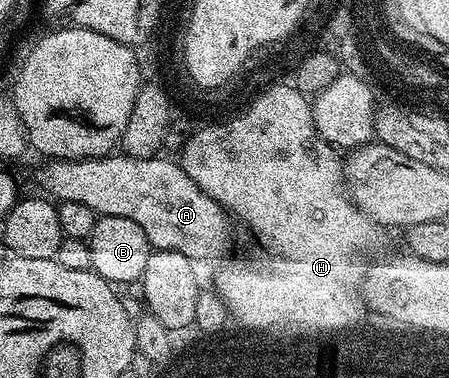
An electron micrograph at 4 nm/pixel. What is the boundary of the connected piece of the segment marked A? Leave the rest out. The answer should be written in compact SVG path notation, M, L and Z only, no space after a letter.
M117 152L104 158L49 160L38 168L37 182L57 202L79 200L98 216L127 216L143 228L153 250L183 252L194 264L227 253L230 215L187 176L180 161L165 157L169 156L136 158Z

